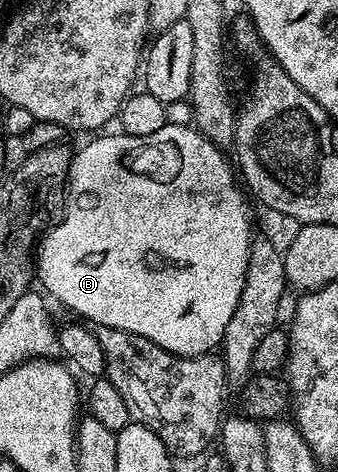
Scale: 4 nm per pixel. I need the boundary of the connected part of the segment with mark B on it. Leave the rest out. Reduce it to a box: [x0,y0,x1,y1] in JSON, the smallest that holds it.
[36,122,252,357]

